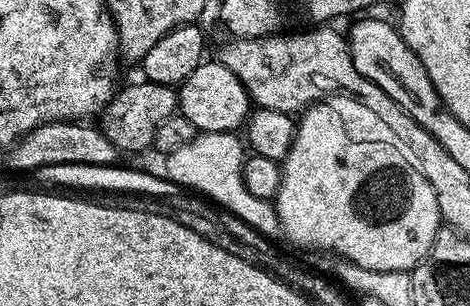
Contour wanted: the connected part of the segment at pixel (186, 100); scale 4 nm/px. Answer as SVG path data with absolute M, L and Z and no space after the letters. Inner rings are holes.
M217 59L203 60L196 71L192 71L192 75L182 82L177 94L178 109L186 116L188 123L204 133L241 130L252 112L252 102L244 83L240 83L240 79L236 79L236 75L232 75L232 71L228 71L228 67L224 67Z

